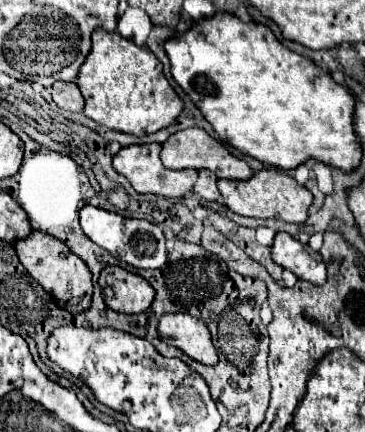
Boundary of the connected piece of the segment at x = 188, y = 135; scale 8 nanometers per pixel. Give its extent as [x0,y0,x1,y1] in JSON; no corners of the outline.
[161,127,253,179]

